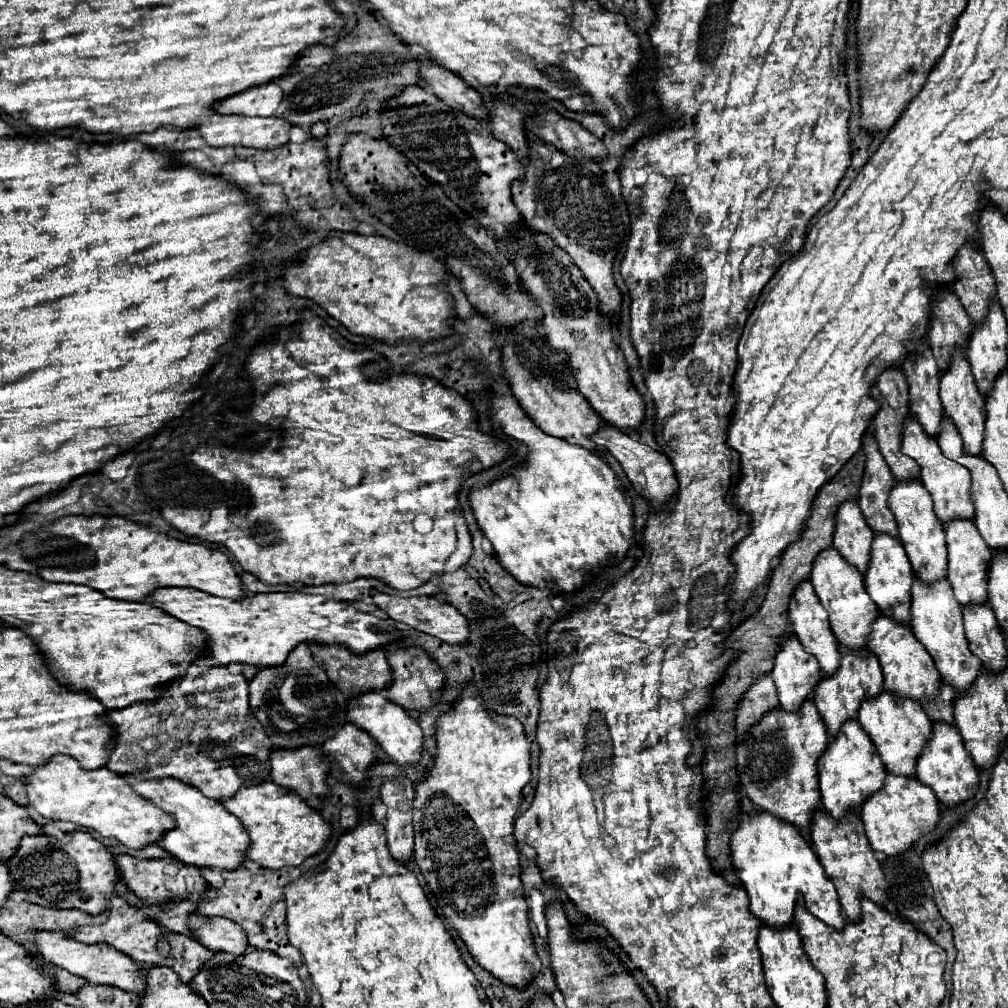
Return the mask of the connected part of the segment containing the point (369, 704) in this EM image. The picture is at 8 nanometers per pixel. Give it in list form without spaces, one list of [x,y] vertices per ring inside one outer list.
[[[366,693],[366,697],[352,699],[348,705],[348,715],[356,727],[368,731],[374,739],[380,741],[380,747],[396,765],[408,767],[420,761],[424,747],[424,735],[420,725],[406,713],[406,709],[386,701],[382,693]]]

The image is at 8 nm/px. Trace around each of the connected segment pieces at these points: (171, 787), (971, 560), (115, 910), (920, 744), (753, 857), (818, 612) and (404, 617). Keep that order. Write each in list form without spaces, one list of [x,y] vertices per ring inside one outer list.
[[[128,777],[134,791],[142,797],[150,799],[154,805],[162,807],[162,811],[174,815],[178,827],[172,829],[166,837],[162,837],[160,847],[172,853],[180,863],[194,865],[194,867],[216,867],[234,871],[240,869],[244,863],[246,849],[250,845],[248,831],[244,829],[242,821],[234,817],[220,801],[208,799],[198,789],[190,789],[190,785],[182,785],[182,781],[166,779],[166,781],[142,781],[138,777]]]
[[[950,521],[944,525],[948,541],[948,581],[954,589],[954,597],[962,607],[988,603],[988,567],[992,561],[992,551],[982,541],[976,525],[972,521]]]
[[[114,897],[112,899],[108,923],[98,925],[98,927],[82,927],[72,937],[78,939],[78,941],[84,941],[84,943],[106,943],[106,945],[112,945],[114,949],[134,957],[134,961],[144,963],[144,965],[166,965],[166,967],[174,969],[182,977],[182,981],[186,981],[186,983],[194,979],[194,975],[202,969],[202,965],[210,957],[214,957],[214,951],[206,949],[194,937],[178,935],[178,933],[164,933],[164,937],[162,937],[160,925],[156,921],[146,919],[140,909],[130,907],[126,903],[126,899],[122,899],[122,897]]]
[[[884,691],[882,695],[874,697],[874,701],[862,701],[858,723],[876,745],[876,751],[890,773],[908,779],[916,777],[916,761],[922,755],[922,749],[926,747],[926,741],[930,741],[932,735],[932,721],[928,719],[920,703],[912,699],[900,699]]]
[[[760,811],[752,813],[750,821],[742,821],[732,835],[732,863],[744,889],[750,897],[750,911],[764,925],[782,929],[794,923],[794,909],[798,899],[804,899],[804,907],[828,927],[842,931],[846,925],[838,893],[834,883],[824,873],[810,843],[800,835],[796,827],[780,821],[778,817]]]
[[[804,581],[798,585],[798,589],[794,591],[792,595],[792,601],[790,601],[790,609],[788,609],[788,617],[790,617],[790,623],[792,623],[792,629],[798,637],[798,641],[802,643],[802,647],[812,653],[820,667],[822,667],[822,673],[824,675],[834,675],[840,667],[840,659],[838,659],[838,641],[830,629],[830,623],[828,623],[828,613],[826,609],[820,605],[818,601],[818,595],[814,593],[810,581]]]
[[[374,591],[372,599],[392,619],[396,619],[400,623],[406,623],[406,625],[410,625],[410,627],[414,627],[422,633],[434,635],[434,637],[442,639],[444,643],[464,645],[470,639],[470,629],[468,629],[470,621],[454,605],[438,601],[436,597],[398,597],[398,595],[386,595],[386,593]]]

